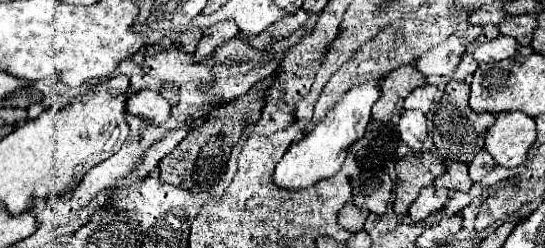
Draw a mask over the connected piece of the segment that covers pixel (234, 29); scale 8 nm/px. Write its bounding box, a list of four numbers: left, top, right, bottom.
[194,19,238,61]

